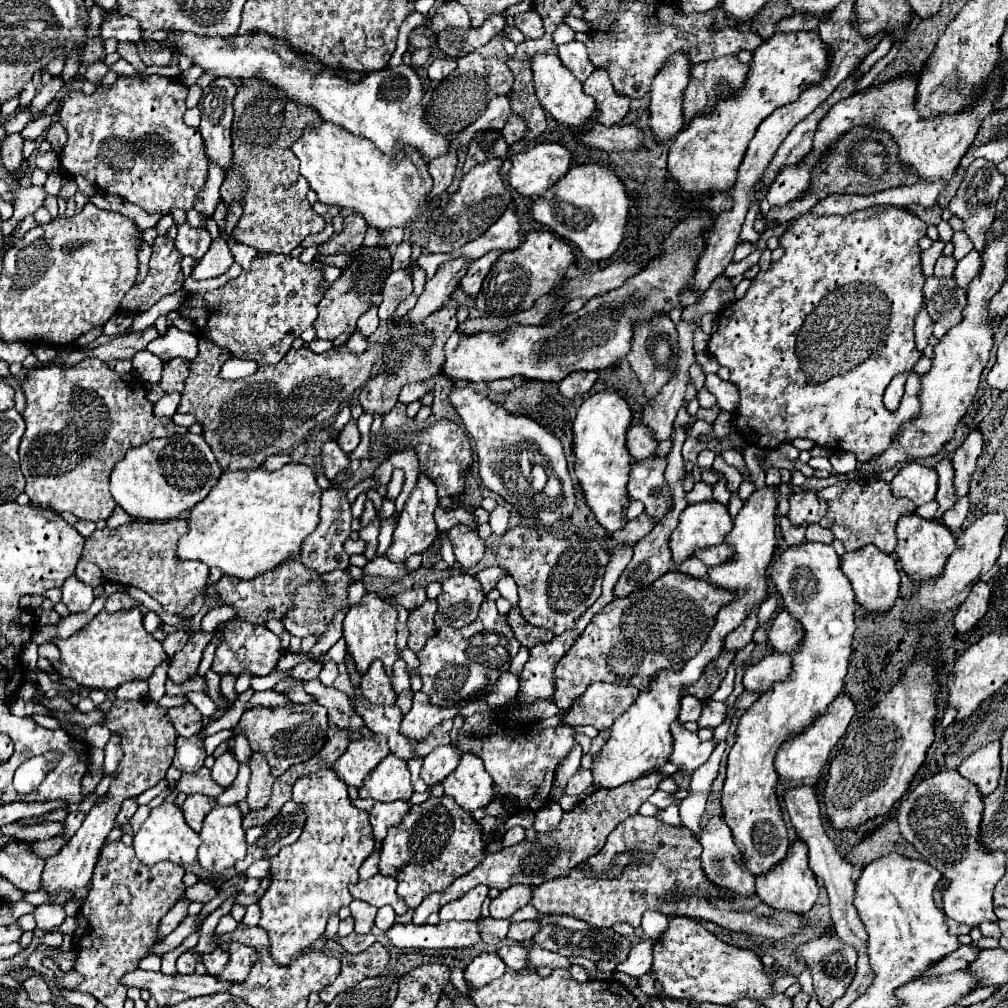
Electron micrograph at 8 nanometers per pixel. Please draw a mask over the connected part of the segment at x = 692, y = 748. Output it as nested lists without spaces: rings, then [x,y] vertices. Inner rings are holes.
[[[675,722],[671,726],[671,734],[675,736],[675,752],[671,754],[671,762],[685,772],[693,772],[701,764],[705,764],[717,746],[717,740],[713,748],[709,740],[707,742],[699,740],[699,736],[695,732],[689,732],[681,722]]]

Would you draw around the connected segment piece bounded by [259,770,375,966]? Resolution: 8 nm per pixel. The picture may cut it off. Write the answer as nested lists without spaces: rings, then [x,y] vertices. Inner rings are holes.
[[[317,770],[299,778],[293,786],[293,800],[307,810],[303,834],[293,846],[287,846],[277,856],[269,858],[271,886],[259,900],[259,926],[269,934],[271,956],[281,966],[323,936],[331,912],[349,906],[353,900],[349,884],[357,884],[357,870],[375,846],[369,814],[351,806],[347,784],[339,780],[333,770]]]

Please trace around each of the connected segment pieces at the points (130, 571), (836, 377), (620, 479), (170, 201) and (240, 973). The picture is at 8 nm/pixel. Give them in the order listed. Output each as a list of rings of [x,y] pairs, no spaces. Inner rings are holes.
[[[175,518],[169,522],[129,522],[119,528],[95,530],[83,548],[81,560],[105,564],[105,576],[123,586],[135,586],[155,598],[169,614],[179,614],[195,596],[203,594],[209,568],[203,562],[181,562],[175,556],[177,540],[187,534],[187,522]]]
[[[873,206],[873,208],[853,212],[847,216],[803,214],[791,222],[789,230],[779,238],[781,246],[785,248],[785,256],[779,258],[777,262],[773,262],[769,266],[769,270],[759,272],[751,280],[751,286],[741,300],[725,306],[719,312],[717,332],[711,336],[711,340],[707,344],[707,352],[711,356],[715,356],[719,366],[729,368],[729,372],[731,372],[729,382],[735,384],[739,390],[739,408],[737,408],[735,424],[737,424],[737,430],[741,432],[741,436],[749,444],[753,444],[757,448],[777,448],[779,444],[793,442],[795,438],[809,438],[819,446],[829,446],[829,448],[837,446],[837,450],[849,450],[857,456],[859,462],[867,462],[869,458],[881,454],[891,444],[891,440],[895,438],[901,424],[905,424],[917,416],[919,406],[921,406],[921,402],[917,398],[921,378],[911,374],[911,368],[921,358],[921,354],[915,350],[913,326],[915,326],[915,314],[919,312],[919,308],[923,304],[925,276],[921,272],[921,262],[919,262],[919,254],[921,254],[919,240],[925,234],[927,234],[927,224],[923,220],[919,220],[905,208],[895,208],[895,206]],[[901,372],[909,372],[909,380],[905,384],[905,396],[903,396],[901,408],[897,412],[889,412],[883,406],[883,392],[885,392],[887,384],[891,382],[891,378]]]
[[[603,390],[597,392],[593,396],[589,396],[587,400],[583,400],[583,404],[577,410],[577,418],[573,420],[573,452],[575,452],[575,476],[577,482],[583,490],[583,496],[591,508],[591,512],[595,514],[597,522],[607,530],[607,534],[613,534],[615,530],[621,530],[627,524],[625,512],[629,508],[629,498],[627,498],[627,478],[629,478],[629,452],[625,448],[625,432],[629,428],[631,422],[631,410],[627,406],[627,402],[613,390]]]
[[[119,76],[111,88],[97,90],[91,96],[71,90],[57,110],[57,120],[69,134],[69,140],[59,156],[63,170],[71,176],[83,174],[91,184],[99,184],[103,192],[121,196],[147,212],[163,210],[167,214],[171,208],[193,208],[193,202],[207,178],[207,158],[199,130],[189,128],[183,122],[183,114],[187,110],[185,96],[187,86],[175,82],[175,78],[163,76]]]
[[[231,942],[229,944],[229,962],[225,966],[225,970],[221,974],[217,974],[215,978],[221,982],[243,982],[253,966],[253,962],[257,960],[257,952],[255,948],[249,948],[245,944],[239,942]]]

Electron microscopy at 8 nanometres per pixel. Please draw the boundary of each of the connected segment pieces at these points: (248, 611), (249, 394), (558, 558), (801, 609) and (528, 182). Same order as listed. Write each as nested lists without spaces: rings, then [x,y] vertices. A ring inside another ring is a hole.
[[[289,560],[277,566],[277,570],[269,570],[269,574],[261,574],[261,578],[255,578],[253,582],[243,582],[233,576],[223,576],[223,580],[215,584],[215,590],[219,598],[223,598],[223,604],[229,604],[237,610],[239,620],[247,620],[253,624],[265,624],[271,618],[281,620],[287,614],[289,606],[293,604],[295,588],[299,588],[301,584],[313,578],[319,578],[319,574],[307,570],[299,560]]]
[[[199,338],[199,354],[193,360],[189,378],[185,380],[185,390],[177,406],[177,412],[193,414],[197,418],[197,424],[203,426],[203,438],[213,450],[223,470],[259,468],[269,456],[291,450],[295,444],[305,440],[309,430],[333,418],[341,410],[341,406],[351,400],[355,390],[359,390],[373,376],[373,366],[383,362],[387,350],[389,350],[389,344],[383,344],[383,346],[379,344],[379,346],[371,346],[361,356],[353,356],[347,350],[347,346],[337,346],[325,354],[315,354],[309,348],[299,348],[299,350],[291,348],[281,362],[273,366],[259,366],[259,370],[249,378],[221,380],[219,368],[229,358],[229,352],[223,348],[217,348],[207,338]]]
[[[513,526],[497,546],[497,566],[507,570],[517,582],[521,616],[529,624],[547,628],[557,636],[573,630],[577,618],[601,596],[607,564],[609,554],[597,540],[573,532],[571,538],[557,538],[551,530],[537,526]]]
[[[805,542],[801,546],[793,546],[783,550],[783,554],[771,564],[771,580],[777,586],[777,590],[783,596],[783,606],[787,612],[797,618],[803,626],[803,640],[797,650],[791,652],[791,674],[787,680],[775,682],[739,720],[737,726],[737,738],[729,752],[729,764],[727,764],[727,780],[723,786],[723,818],[731,826],[733,840],[743,854],[743,862],[747,870],[755,876],[767,872],[775,864],[779,864],[787,850],[789,850],[789,836],[787,826],[781,816],[781,808],[775,794],[777,784],[777,772],[773,768],[773,758],[779,750],[779,746],[791,738],[803,732],[817,716],[821,716],[827,706],[837,698],[837,694],[843,690],[843,680],[847,674],[853,634],[855,634],[855,594],[851,588],[851,582],[841,572],[839,556],[835,554],[833,546],[819,544],[819,542]]]
[[[529,144],[527,150],[511,154],[509,186],[521,196],[539,198],[571,168],[571,152],[561,144]]]

